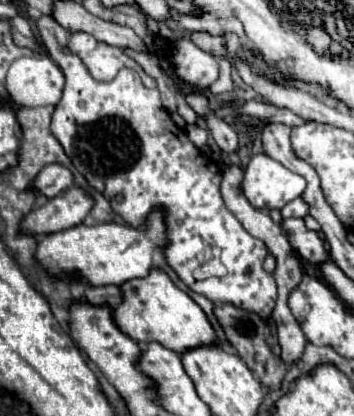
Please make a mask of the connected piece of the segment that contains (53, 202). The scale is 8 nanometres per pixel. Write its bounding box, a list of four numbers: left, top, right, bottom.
[21,186,93,234]

